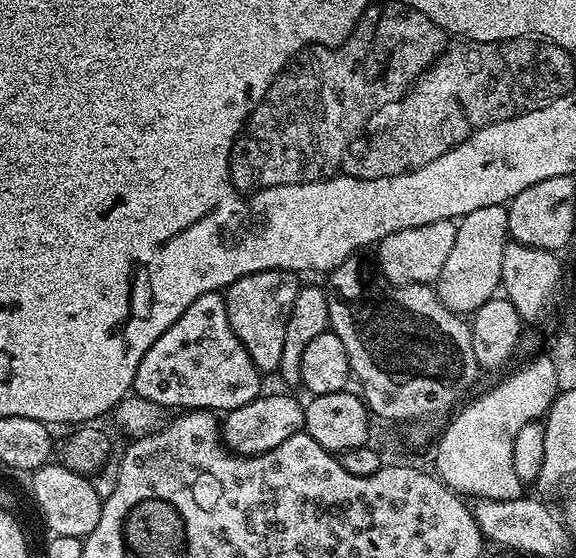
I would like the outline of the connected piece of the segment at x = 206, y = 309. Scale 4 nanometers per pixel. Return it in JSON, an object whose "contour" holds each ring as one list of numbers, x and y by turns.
{"contour":[[209,292,196,298,196,302,192,302,192,306,188,306,188,310,184,310,184,314,180,314,180,318,176,318,176,322,160,334,160,338,156,338,136,370,132,392,140,398,148,398,148,402,156,402,164,410,180,408,178,410,209,410,225,414,258,397,263,391,262,380,263,373,258,371,252,358,248,358,248,350,244,350,240,338,236,338,228,322,225,295]]}

